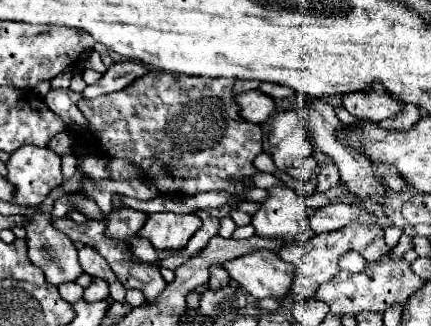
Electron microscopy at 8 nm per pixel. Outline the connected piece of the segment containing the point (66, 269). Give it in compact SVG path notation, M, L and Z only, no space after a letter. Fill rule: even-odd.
M76 171L76 175L70 179L70 181L64 181L60 189L54 189L48 199L44 201L44 205L40 205L42 213L36 215L36 217L30 217L30 223L26 225L26 243L28 243L28 257L30 261L34 261L34 265L38 265L44 275L46 275L46 281L52 283L52 285L60 285L60 283L68 283L68 281L76 281L84 269L78 261L78 249L74 247L74 243L64 235L64 233L58 233L56 229L52 229L52 203L62 197L64 193L68 191L78 191L78 185L80 185L80 179L82 179L82 173Z

